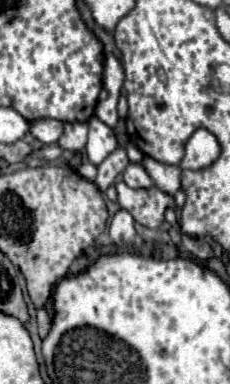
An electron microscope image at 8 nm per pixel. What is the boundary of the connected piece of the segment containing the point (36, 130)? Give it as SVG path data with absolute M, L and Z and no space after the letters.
M44 118L44 120L34 120L30 122L30 132L42 142L42 144L54 144L62 136L64 124L60 120Z

